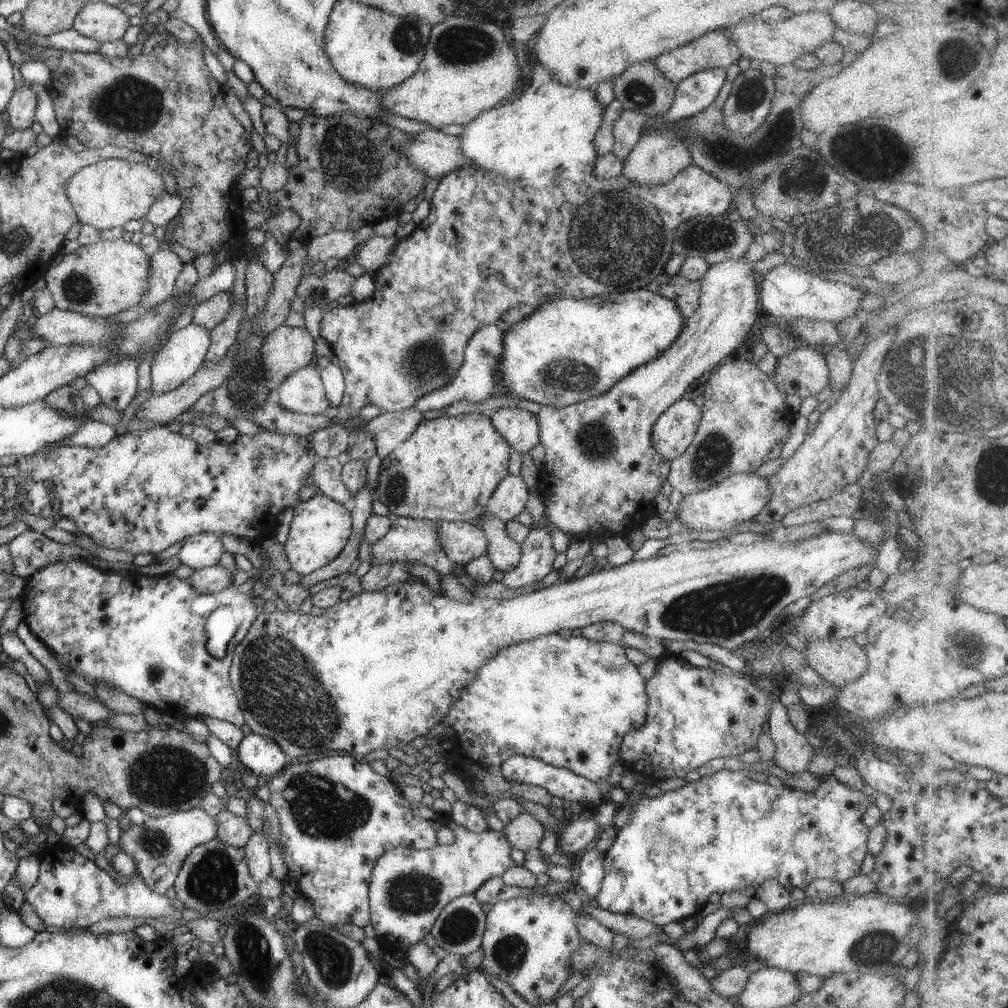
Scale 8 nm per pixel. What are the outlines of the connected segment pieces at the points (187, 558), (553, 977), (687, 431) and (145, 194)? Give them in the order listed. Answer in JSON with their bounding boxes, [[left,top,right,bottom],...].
[[177,532,223,569],[478,895,581,1007],[650,398,700,461],[65,160,165,230]]

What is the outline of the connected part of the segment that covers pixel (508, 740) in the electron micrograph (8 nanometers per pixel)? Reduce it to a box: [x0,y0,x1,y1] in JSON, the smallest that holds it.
[440,633,647,806]

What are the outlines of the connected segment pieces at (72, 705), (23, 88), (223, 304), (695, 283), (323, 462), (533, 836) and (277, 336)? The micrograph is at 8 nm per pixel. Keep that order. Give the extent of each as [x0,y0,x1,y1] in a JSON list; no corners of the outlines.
[[57,691,114,724],[4,79,37,130],[192,290,233,331],[657,276,700,319],[310,458,352,505],[503,811,543,852],[261,326,314,395]]

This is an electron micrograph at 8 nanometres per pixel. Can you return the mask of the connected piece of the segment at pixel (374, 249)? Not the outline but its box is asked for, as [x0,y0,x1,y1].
[356,235,397,274]

